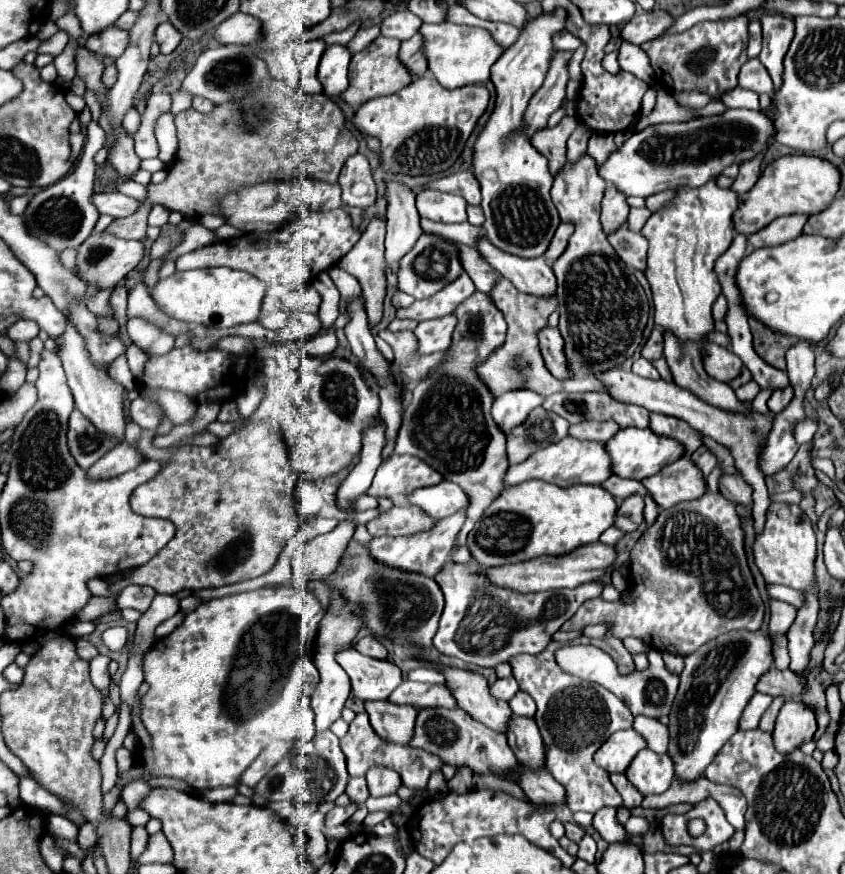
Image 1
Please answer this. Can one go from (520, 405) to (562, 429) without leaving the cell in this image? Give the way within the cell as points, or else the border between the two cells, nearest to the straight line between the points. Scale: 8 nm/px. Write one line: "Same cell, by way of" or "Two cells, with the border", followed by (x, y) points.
Two cells, with the border (507, 437), (514, 428), (525, 422), (525, 419), (528, 418), (534, 408), (542, 405)

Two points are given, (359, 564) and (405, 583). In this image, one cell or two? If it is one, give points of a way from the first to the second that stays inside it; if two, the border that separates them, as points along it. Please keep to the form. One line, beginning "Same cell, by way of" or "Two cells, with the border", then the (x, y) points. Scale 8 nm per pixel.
Same cell, by way of (380, 586)

